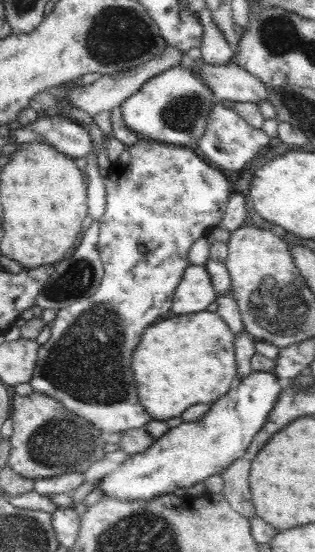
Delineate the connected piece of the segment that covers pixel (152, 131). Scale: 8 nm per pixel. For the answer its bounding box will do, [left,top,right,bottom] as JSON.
[120,65,216,150]

